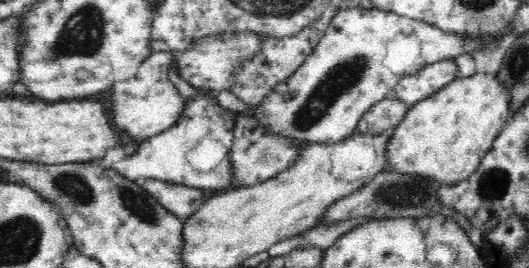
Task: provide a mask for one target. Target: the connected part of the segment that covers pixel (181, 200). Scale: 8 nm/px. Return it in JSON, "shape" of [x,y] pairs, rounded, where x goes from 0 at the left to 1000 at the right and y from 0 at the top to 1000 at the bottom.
{"shape":[[[291,664],[267,672],[265,690],[299,746],[308,776],[346,825],[369,799],[388,754],[388,724],[380,701],[357,701]]]}

